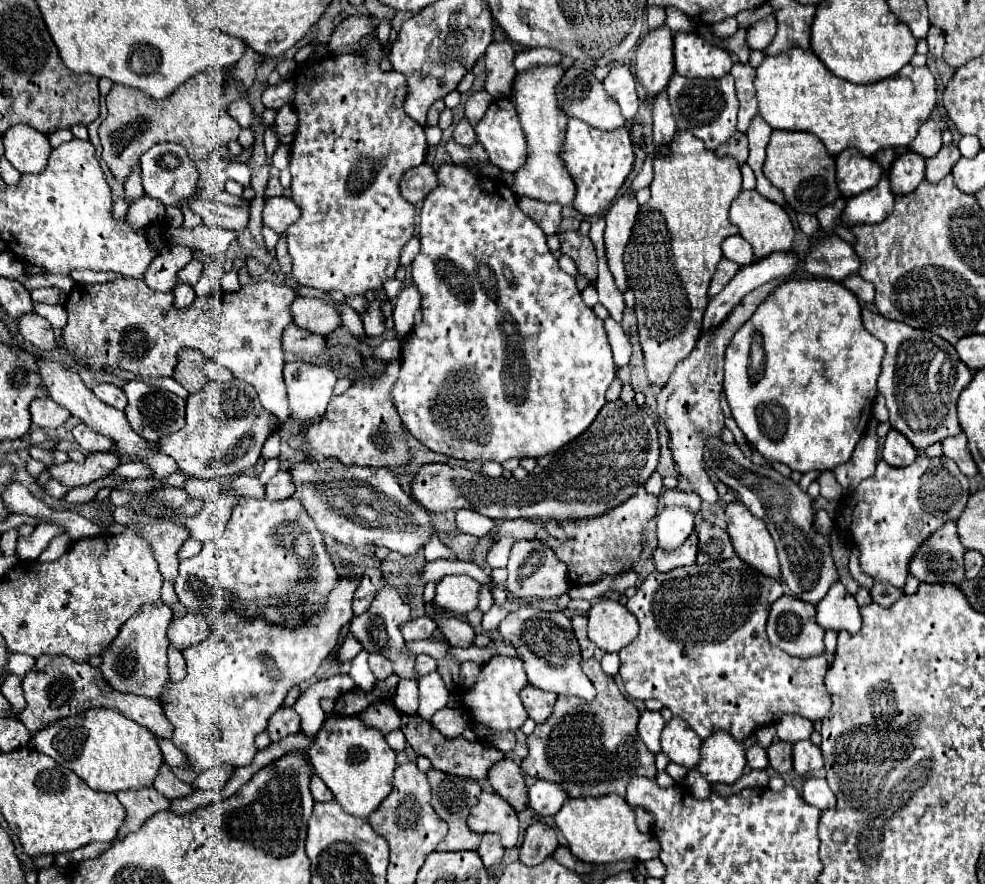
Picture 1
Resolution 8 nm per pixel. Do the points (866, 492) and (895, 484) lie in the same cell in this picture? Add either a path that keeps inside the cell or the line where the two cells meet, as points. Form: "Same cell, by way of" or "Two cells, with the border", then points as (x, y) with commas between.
Same cell, by way of (883, 496)

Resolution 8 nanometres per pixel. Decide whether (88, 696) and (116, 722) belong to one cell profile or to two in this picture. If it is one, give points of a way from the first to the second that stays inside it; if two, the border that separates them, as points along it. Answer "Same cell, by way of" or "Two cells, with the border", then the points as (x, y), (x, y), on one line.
Two cells, with the border (44, 728), (53, 723), (53, 721), (72, 717), (97, 707), (106, 707), (120, 711), (129, 719), (133, 719), (134, 722), (152, 731), (157, 737)

